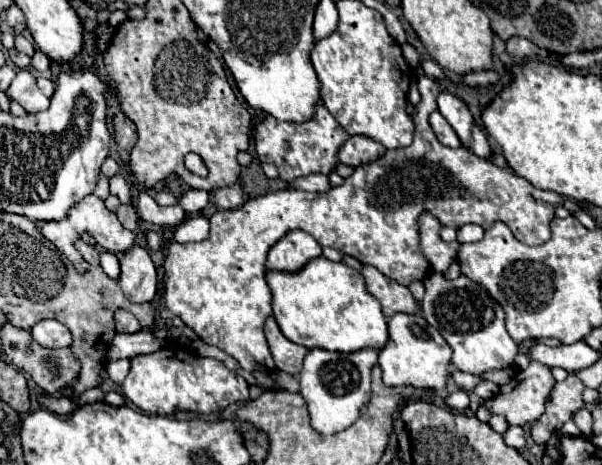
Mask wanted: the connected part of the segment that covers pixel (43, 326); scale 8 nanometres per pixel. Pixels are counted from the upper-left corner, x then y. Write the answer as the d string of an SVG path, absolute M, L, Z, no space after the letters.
M40 321L32 327L34 339L46 347L70 347L72 333L58 321Z

